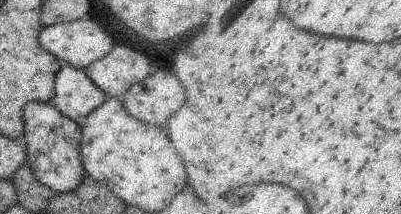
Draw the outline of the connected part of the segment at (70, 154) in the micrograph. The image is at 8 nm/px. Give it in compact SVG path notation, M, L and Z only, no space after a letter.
M30 101L22 109L22 116L25 124L23 136L28 149L27 164L35 177L59 194L75 191L86 178L81 155L81 126L50 103Z

